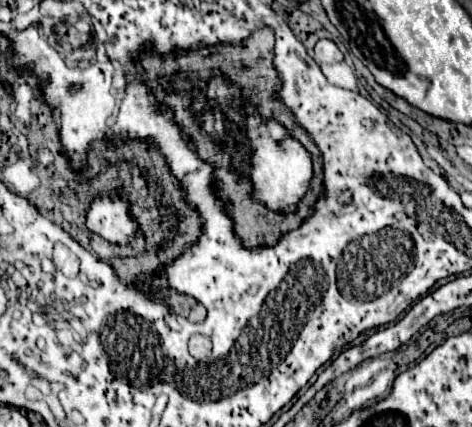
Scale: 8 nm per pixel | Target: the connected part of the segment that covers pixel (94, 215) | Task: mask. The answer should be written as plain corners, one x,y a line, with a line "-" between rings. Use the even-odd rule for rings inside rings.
121,197
95,199
87,215
87,227
103,239
119,245
129,243
131,235
137,231
137,223
129,215
129,205

